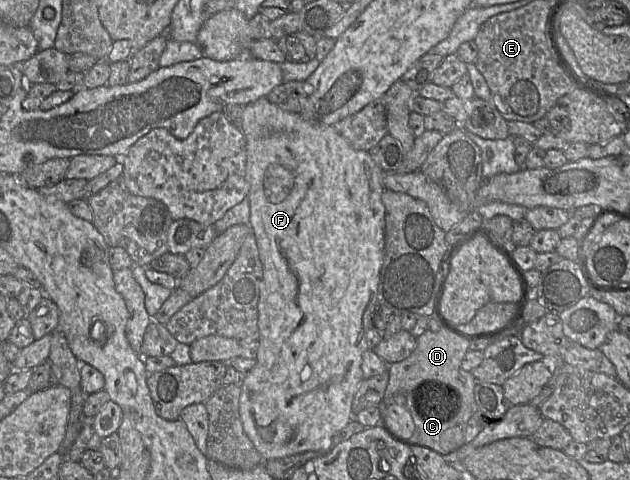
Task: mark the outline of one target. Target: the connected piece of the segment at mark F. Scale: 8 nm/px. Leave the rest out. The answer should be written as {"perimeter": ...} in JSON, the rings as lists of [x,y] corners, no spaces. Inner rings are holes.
{"perimeter":[[[266,97],[250,103],[243,108],[242,124],[240,126],[246,140],[246,175],[250,184],[248,199],[250,201],[250,227],[255,235],[260,260],[263,266],[263,278],[260,284],[260,296],[258,301],[258,327],[259,327],[259,348],[255,358],[254,368],[243,377],[241,381],[241,394],[239,399],[239,413],[243,429],[248,438],[253,443],[256,450],[261,454],[264,460],[282,458],[306,451],[330,451],[333,448],[332,437],[335,433],[344,428],[352,419],[352,402],[362,381],[364,380],[362,371],[363,354],[368,349],[366,344],[366,332],[372,327],[372,315],[377,303],[377,287],[379,283],[379,274],[384,262],[385,247],[385,206],[382,202],[382,193],[385,190],[382,179],[384,171],[375,163],[368,151],[356,150],[349,142],[341,136],[333,126],[321,126],[312,124],[303,119],[300,113],[292,113],[280,109],[271,103]]]}

